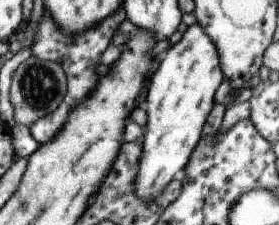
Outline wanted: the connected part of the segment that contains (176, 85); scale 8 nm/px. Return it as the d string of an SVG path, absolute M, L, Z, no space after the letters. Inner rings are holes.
M199 23L182 28L182 38L168 49L165 58L160 60L157 70L150 78L150 85L147 88L145 102L142 106L147 112L146 130L143 134L144 143L142 155L136 172L136 195L143 200L150 201L158 199L159 195L166 190L174 178L180 177L197 143L202 138L202 130L207 122L207 117L213 110L213 96L217 88L223 82L224 74L220 67L219 53L213 40L203 30Z

